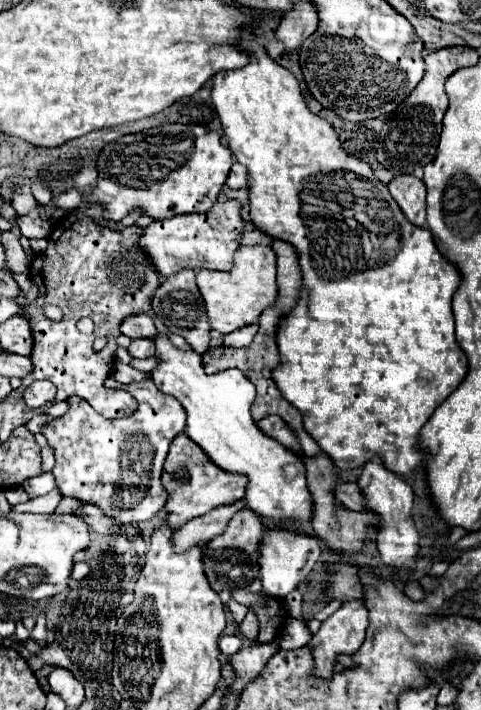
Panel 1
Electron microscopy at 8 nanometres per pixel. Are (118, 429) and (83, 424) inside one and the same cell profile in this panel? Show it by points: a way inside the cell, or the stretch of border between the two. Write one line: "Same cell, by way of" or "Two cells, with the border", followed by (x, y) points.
Same cell, by way of (86, 430)

